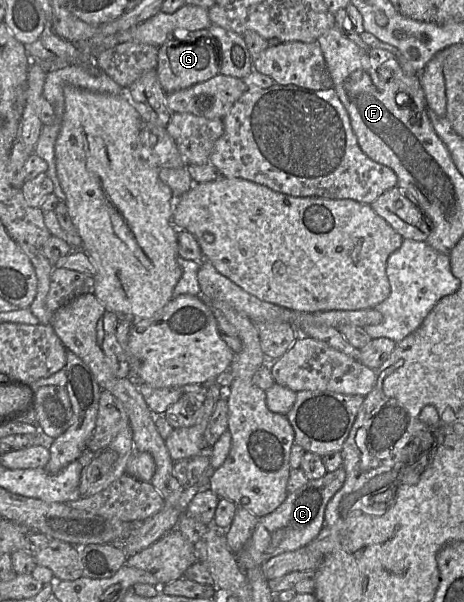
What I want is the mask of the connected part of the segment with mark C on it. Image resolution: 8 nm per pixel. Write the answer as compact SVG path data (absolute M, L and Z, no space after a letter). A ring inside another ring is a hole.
M341 466L333 472L327 472L320 479L309 480L300 489L289 493L275 511L259 518L249 542L235 556L239 567L244 571L262 566L274 556L295 551L312 542L325 526L325 510L328 502L342 488L345 479L345 469Z

